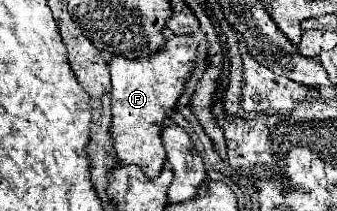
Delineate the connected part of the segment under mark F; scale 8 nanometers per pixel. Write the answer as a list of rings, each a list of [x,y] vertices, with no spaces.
[[[171,35],[165,47],[145,59],[111,57],[107,63],[111,75],[111,139],[113,153],[121,163],[141,167],[145,177],[153,179],[161,173],[165,163],[165,149],[159,139],[163,119],[169,109],[175,109],[179,95],[185,89],[185,79],[191,75],[195,63],[197,43],[189,35]]]

